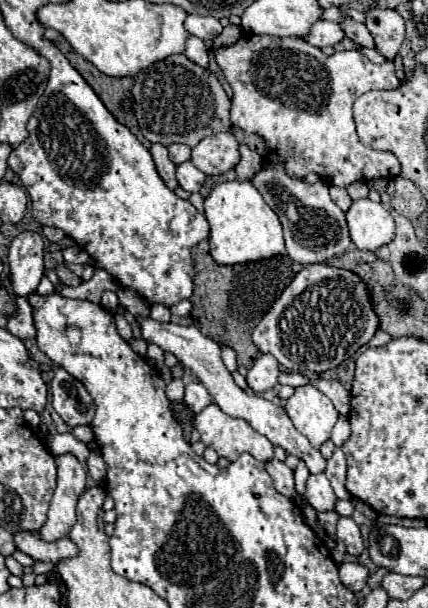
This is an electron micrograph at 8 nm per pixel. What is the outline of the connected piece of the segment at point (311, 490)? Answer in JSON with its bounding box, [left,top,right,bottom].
[306,474,336,512]

